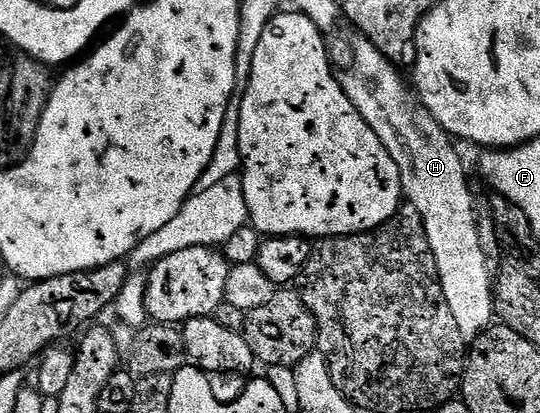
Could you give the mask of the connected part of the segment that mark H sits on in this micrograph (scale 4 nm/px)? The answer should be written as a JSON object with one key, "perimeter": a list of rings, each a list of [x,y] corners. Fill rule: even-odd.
{"perimeter":[[[360,36],[357,39],[352,46],[353,66],[339,71],[340,86],[354,108],[358,108],[362,120],[366,120],[370,128],[374,128],[374,136],[382,140],[394,164],[398,164],[407,205],[418,208],[418,216],[422,216],[426,240],[430,240],[430,252],[434,252],[434,260],[438,264],[442,292],[446,292],[446,304],[450,304],[450,312],[454,312],[454,321],[464,339],[474,340],[494,322],[494,276],[486,268],[486,256],[482,256],[482,248],[478,244],[476,199],[474,190],[468,187],[464,162],[460,159],[459,152],[452,147],[454,142],[450,135],[437,122],[433,122],[427,110],[418,104],[413,87],[400,75],[403,73],[397,66],[389,58],[382,56],[380,49],[368,38]]]}

